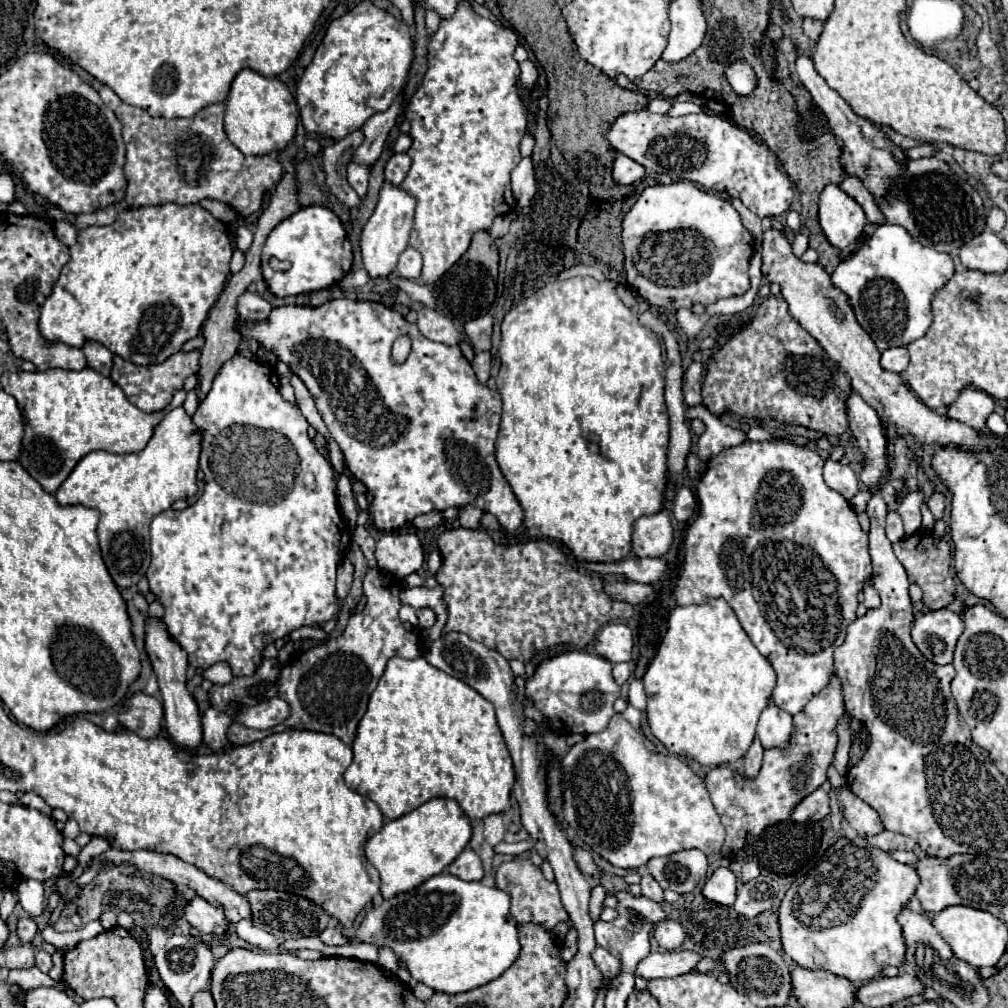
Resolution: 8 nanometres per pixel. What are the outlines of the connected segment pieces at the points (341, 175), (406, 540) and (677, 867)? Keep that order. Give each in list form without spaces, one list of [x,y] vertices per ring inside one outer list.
[[[357,130],[323,150],[323,170],[327,168],[325,170],[327,186],[329,186],[331,194],[335,194],[349,208],[355,208],[359,204],[359,196],[347,184],[345,168],[353,156],[353,152],[361,146],[361,142],[363,142],[363,134]]]
[[[385,534],[375,548],[377,566],[397,580],[421,570],[425,558],[415,534]]]
[[[681,850],[663,858],[651,858],[647,862],[647,870],[661,888],[687,894],[705,878],[707,864],[707,856],[701,850]]]

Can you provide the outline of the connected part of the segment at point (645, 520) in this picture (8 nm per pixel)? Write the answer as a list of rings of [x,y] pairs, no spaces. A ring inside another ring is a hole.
[[[669,510],[651,516],[641,516],[633,524],[633,554],[639,558],[661,558],[673,542]]]

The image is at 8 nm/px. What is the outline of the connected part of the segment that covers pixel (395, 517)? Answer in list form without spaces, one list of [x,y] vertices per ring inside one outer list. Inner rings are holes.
[[[331,300],[331,302],[325,302],[323,306],[317,306],[317,308],[309,308],[309,306],[281,306],[281,308],[273,308],[271,314],[265,318],[265,320],[257,320],[257,322],[247,322],[243,318],[237,318],[235,322],[235,330],[241,334],[243,340],[255,340],[259,342],[265,350],[269,352],[275,352],[277,358],[281,362],[285,362],[293,374],[297,374],[303,384],[307,386],[307,390],[311,392],[315,404],[317,404],[317,410],[319,414],[323,416],[333,440],[339,444],[343,456],[345,456],[345,466],[347,470],[367,486],[367,490],[373,494],[373,504],[371,504],[371,518],[375,522],[375,526],[383,532],[389,532],[393,528],[401,528],[405,526],[407,522],[411,522],[413,518],[417,518],[419,514],[427,514],[431,510],[439,510],[439,512],[445,512],[447,508],[455,506],[455,508],[461,508],[461,506],[477,506],[481,508],[483,512],[491,512],[501,528],[507,532],[507,534],[513,534],[513,536],[519,536],[519,534],[525,534],[525,516],[523,516],[523,508],[519,504],[519,500],[515,498],[509,482],[505,480],[505,476],[501,474],[497,462],[495,462],[495,444],[497,444],[497,436],[499,436],[499,422],[501,422],[501,396],[497,390],[491,390],[487,386],[479,386],[473,370],[471,370],[471,364],[465,360],[465,356],[461,354],[459,346],[447,346],[447,344],[439,344],[439,342],[433,342],[433,340],[427,340],[419,328],[415,324],[409,324],[399,312],[379,304],[379,302],[357,302],[357,300]],[[401,334],[409,334],[411,336],[411,354],[409,358],[403,362],[403,364],[395,364],[391,360],[391,346],[393,342],[401,336]]]

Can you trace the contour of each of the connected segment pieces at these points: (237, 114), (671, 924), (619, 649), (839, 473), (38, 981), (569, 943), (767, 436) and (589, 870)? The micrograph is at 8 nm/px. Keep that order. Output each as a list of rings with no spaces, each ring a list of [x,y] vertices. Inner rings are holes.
[[[245,68],[235,76],[225,104],[225,132],[243,154],[269,154],[283,150],[295,136],[299,108],[289,88],[279,78],[267,78]]]
[[[661,920],[655,928],[655,940],[661,948],[665,950],[675,950],[683,944],[685,940],[685,932],[681,928],[679,922],[675,920]]]
[[[607,624],[595,638],[595,650],[609,662],[629,662],[633,636],[625,624]]]
[[[827,460],[825,468],[823,468],[823,478],[825,478],[825,482],[827,482],[829,488],[837,490],[847,500],[851,500],[859,492],[857,474],[849,466],[843,466],[841,462]]]
[[[29,968],[29,970],[7,970],[7,982],[19,984],[23,990],[33,990],[41,986],[55,986],[47,974],[43,974],[39,968]]]
[[[571,926],[569,934],[565,936],[565,940],[563,940],[561,948],[559,948],[559,960],[561,960],[563,964],[569,964],[569,960],[573,960],[575,954],[577,954],[577,936],[575,936],[575,930],[573,930],[573,926]]]
[[[761,426],[751,427],[747,431],[747,436],[748,436],[749,440],[755,441],[755,442],[762,442],[762,441],[767,441],[767,440],[779,438],[778,436],[776,436],[774,434],[768,433]]]
[[[571,840],[571,846],[573,846],[573,860],[575,860],[577,868],[581,870],[581,874],[585,874],[585,876],[599,876],[601,868],[593,862],[591,850],[577,846],[573,840]]]

